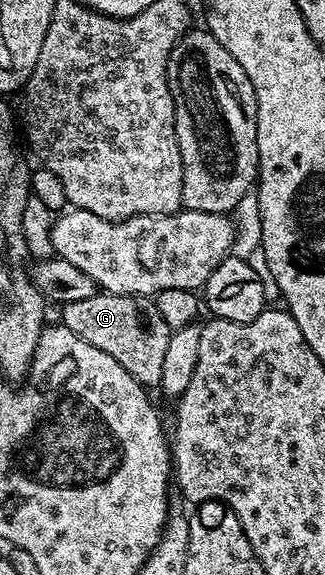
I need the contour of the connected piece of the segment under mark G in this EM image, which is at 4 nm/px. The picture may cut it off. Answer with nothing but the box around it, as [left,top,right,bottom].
[61,292,171,388]

